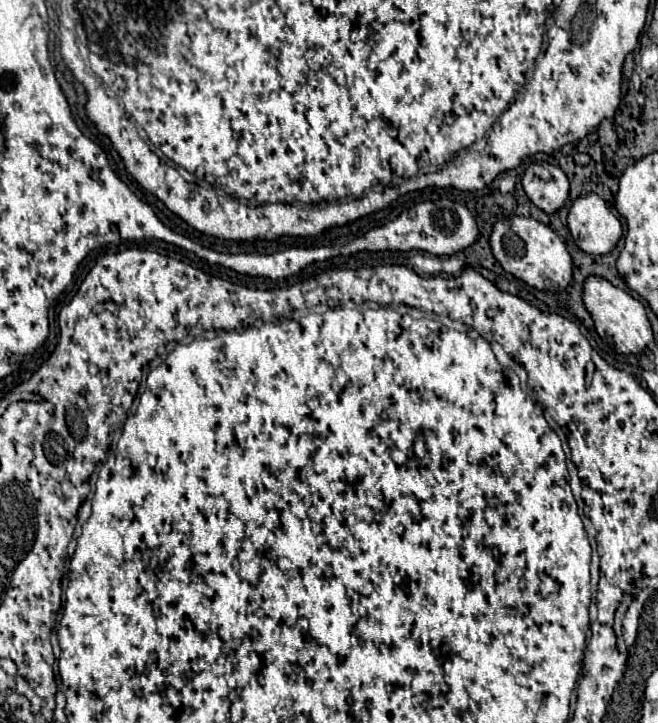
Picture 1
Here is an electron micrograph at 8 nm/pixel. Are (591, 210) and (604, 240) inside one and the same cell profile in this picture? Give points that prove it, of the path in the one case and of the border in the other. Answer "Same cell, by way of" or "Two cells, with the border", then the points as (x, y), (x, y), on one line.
Same cell, by way of (592, 228)

